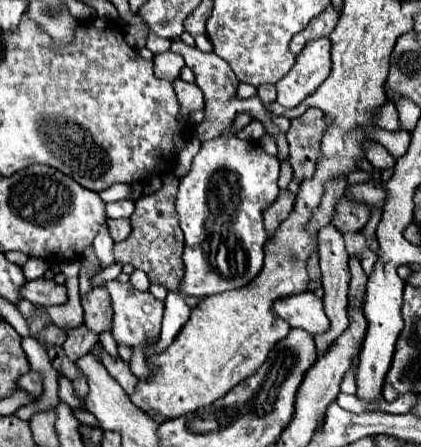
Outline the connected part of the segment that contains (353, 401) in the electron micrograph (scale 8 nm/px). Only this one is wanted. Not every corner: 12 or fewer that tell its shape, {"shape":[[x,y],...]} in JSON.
{"shape":[[340,394],[336,400],[348,412],[364,412],[356,396]]}

